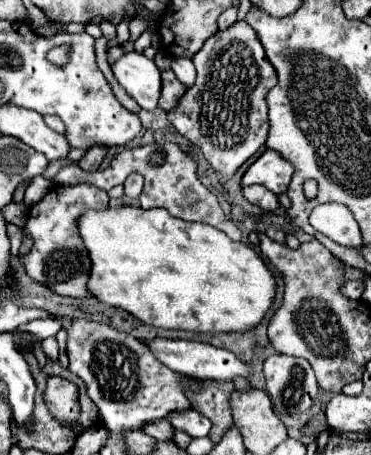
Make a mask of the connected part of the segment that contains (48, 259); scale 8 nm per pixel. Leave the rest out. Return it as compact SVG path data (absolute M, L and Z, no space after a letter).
M88 183L70 187L56 185L46 193L42 201L32 205L26 221L26 231L32 239L32 247L28 253L20 255L20 263L24 265L28 277L42 285L48 283L48 289L58 295L92 297L86 287L90 273L90 259L78 235L76 219L88 209L104 209L104 207L108 207L108 193Z

